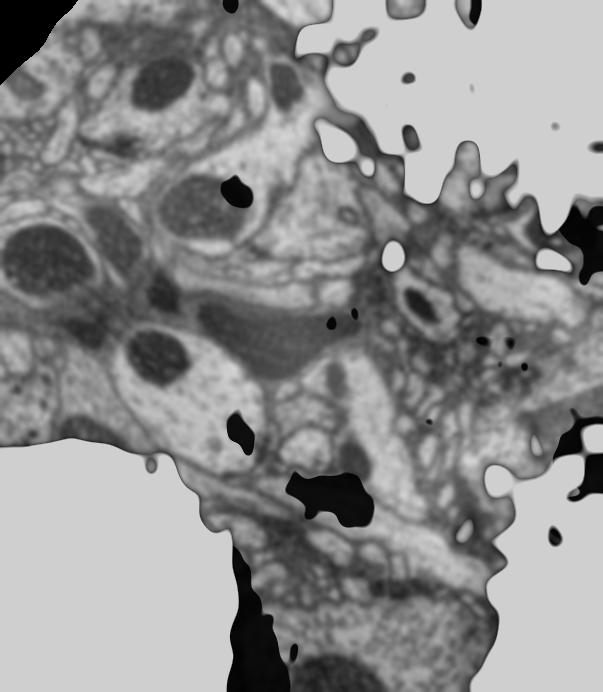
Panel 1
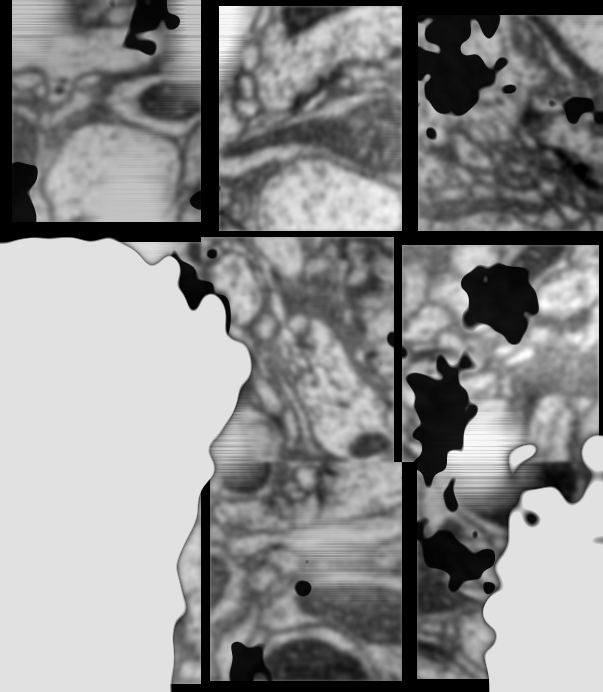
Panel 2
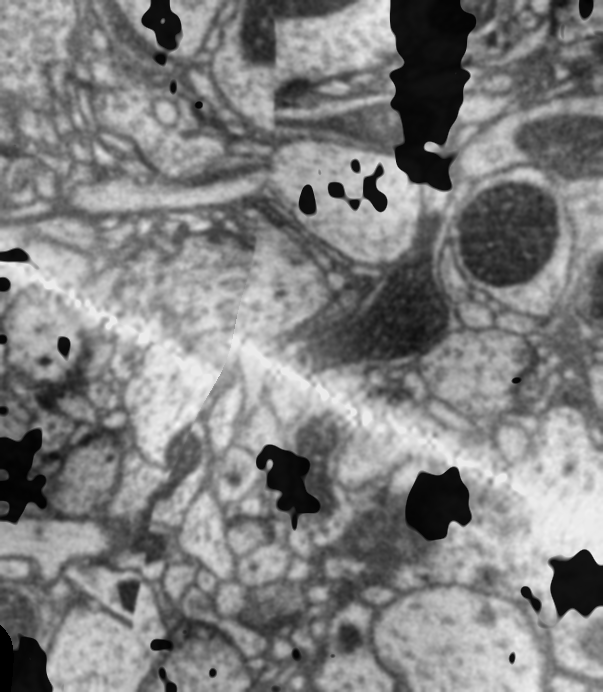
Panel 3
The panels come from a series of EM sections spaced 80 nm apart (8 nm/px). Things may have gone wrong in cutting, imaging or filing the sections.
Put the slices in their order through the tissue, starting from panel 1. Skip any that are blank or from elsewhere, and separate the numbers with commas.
1, 2, 3

